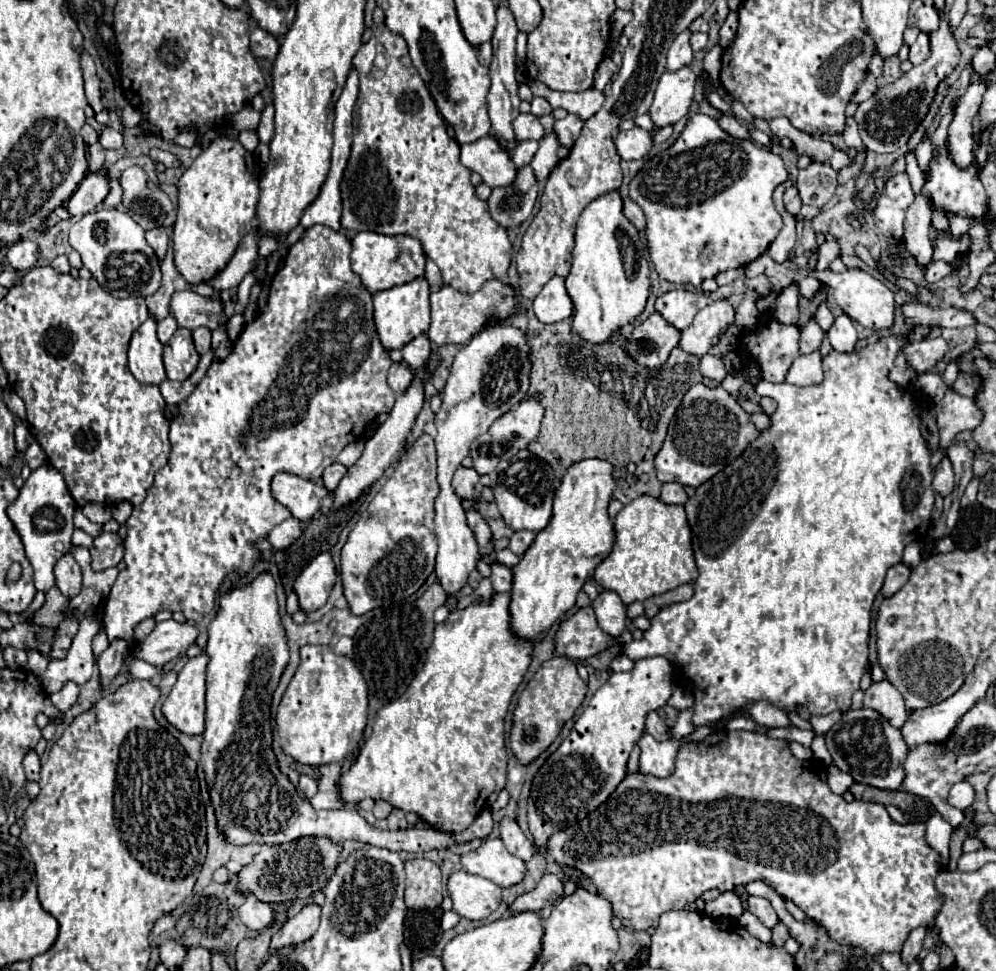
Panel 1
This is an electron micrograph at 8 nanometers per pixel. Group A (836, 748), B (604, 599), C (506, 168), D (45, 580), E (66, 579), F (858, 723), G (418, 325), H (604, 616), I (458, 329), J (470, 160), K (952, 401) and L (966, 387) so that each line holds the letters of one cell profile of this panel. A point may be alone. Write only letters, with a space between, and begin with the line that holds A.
A F
B H
C J
D
E
G
I
K
L

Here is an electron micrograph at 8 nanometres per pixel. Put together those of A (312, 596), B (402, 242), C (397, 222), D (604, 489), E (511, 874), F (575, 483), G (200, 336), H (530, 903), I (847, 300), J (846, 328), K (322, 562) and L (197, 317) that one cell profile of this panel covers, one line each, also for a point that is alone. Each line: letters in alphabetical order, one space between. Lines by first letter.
A K
B
C
D F
E
G
H
I
J
L

